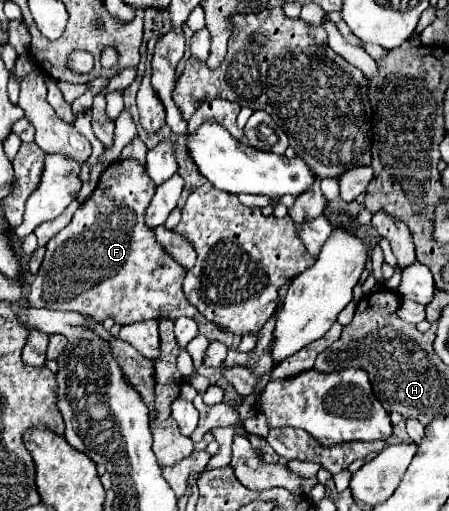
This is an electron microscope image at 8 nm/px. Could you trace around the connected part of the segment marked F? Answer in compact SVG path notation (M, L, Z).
M135 159L113 161L103 171L91 197L75 211L73 221L47 243L45 259L29 287L27 301L33 307L77 311L99 321L111 317L119 325L159 317L177 319L181 315L207 323L183 295L187 269L167 253L155 239L155 231L145 223L147 203L151 203L155 189L155 183L147 179L145 169Z

